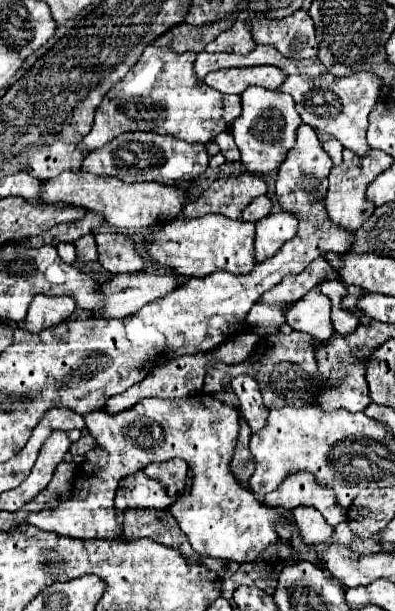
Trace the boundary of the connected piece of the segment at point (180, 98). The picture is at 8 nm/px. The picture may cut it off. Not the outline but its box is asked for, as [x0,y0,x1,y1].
[80,46,240,150]

